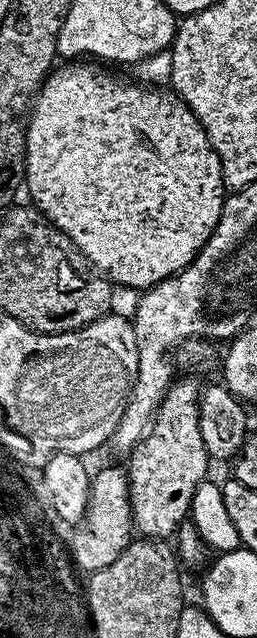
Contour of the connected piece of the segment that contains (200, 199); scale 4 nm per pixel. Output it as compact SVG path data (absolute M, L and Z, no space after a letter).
M73 61L58 73L50 73L41 84L39 94L31 104L25 125L25 178L24 190L29 190L32 206L36 207L54 227L61 230L85 258L118 288L141 287L148 289L164 279L172 279L192 261L203 249L203 245L211 237L215 225L221 216L225 204L227 188L221 176L221 162L195 113L172 90L162 89L157 85L124 83L121 79L112 79L105 71L96 67L93 61Z

